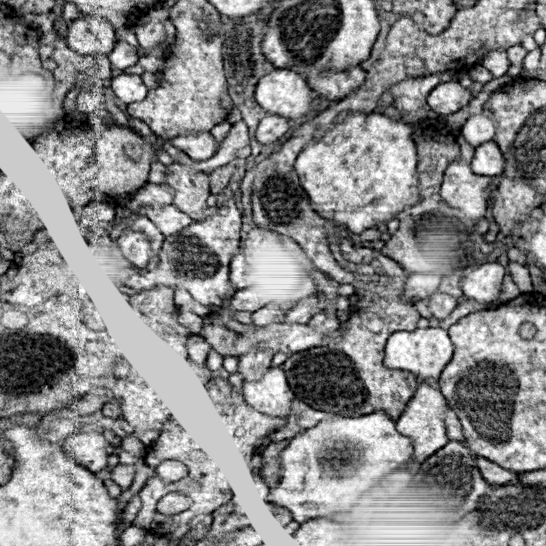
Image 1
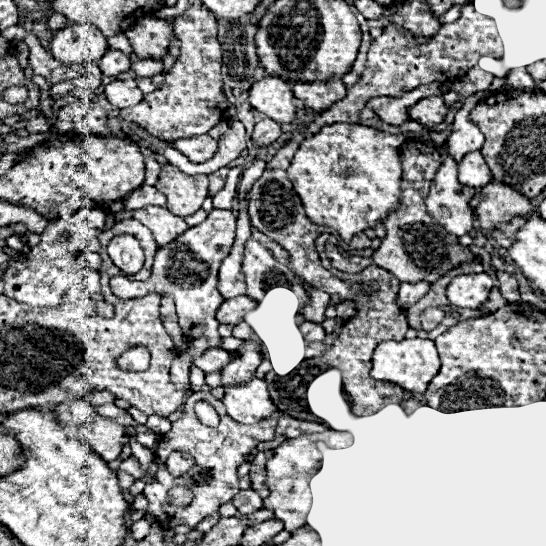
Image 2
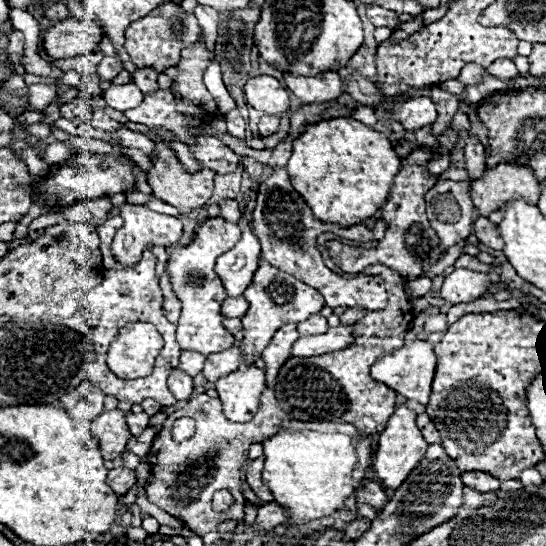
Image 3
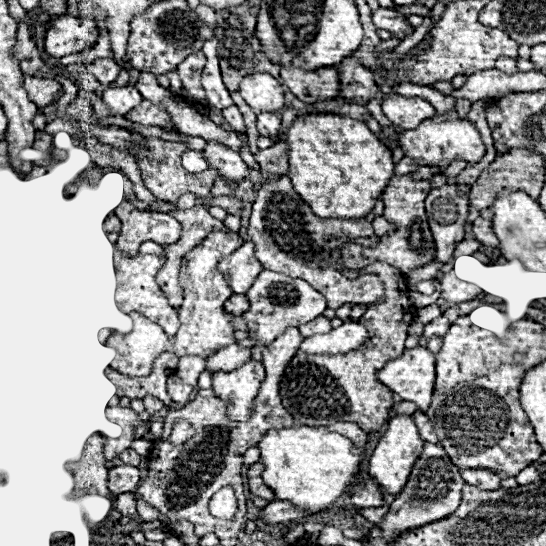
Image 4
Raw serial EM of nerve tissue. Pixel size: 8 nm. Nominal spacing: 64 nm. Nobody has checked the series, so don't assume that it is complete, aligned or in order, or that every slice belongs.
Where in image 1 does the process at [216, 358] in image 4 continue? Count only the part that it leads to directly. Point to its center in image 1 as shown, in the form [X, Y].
[222, 339]

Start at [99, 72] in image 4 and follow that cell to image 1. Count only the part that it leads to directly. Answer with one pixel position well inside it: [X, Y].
[124, 54]

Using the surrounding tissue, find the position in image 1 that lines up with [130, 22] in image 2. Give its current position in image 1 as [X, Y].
[136, 17]

